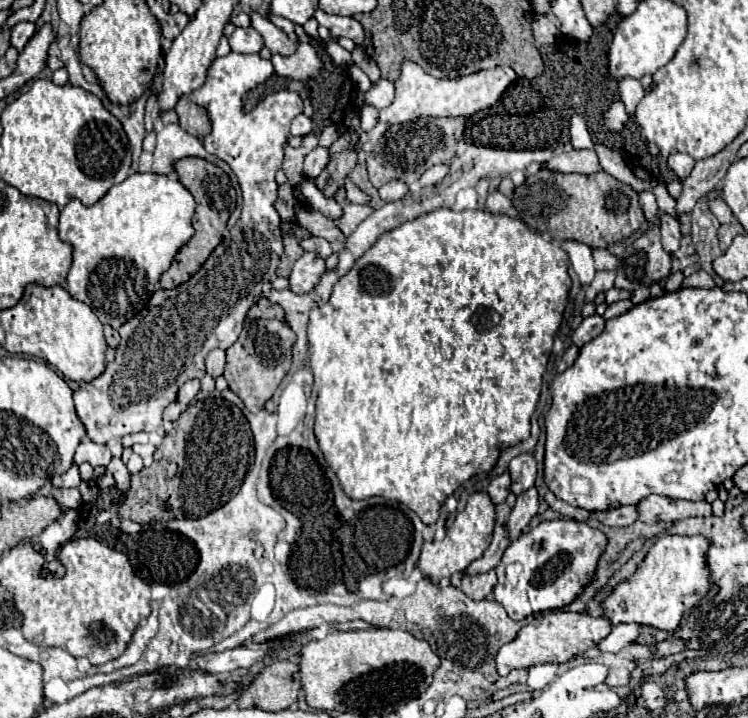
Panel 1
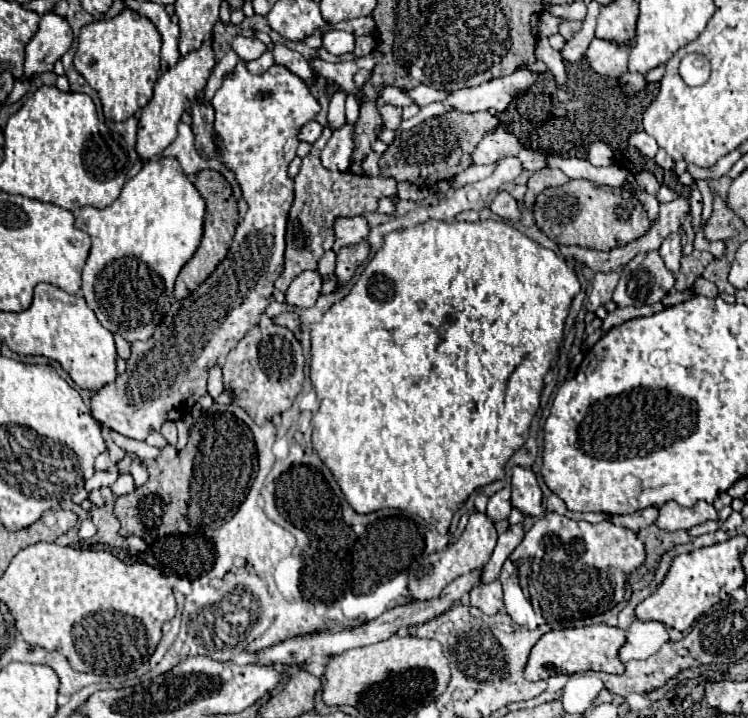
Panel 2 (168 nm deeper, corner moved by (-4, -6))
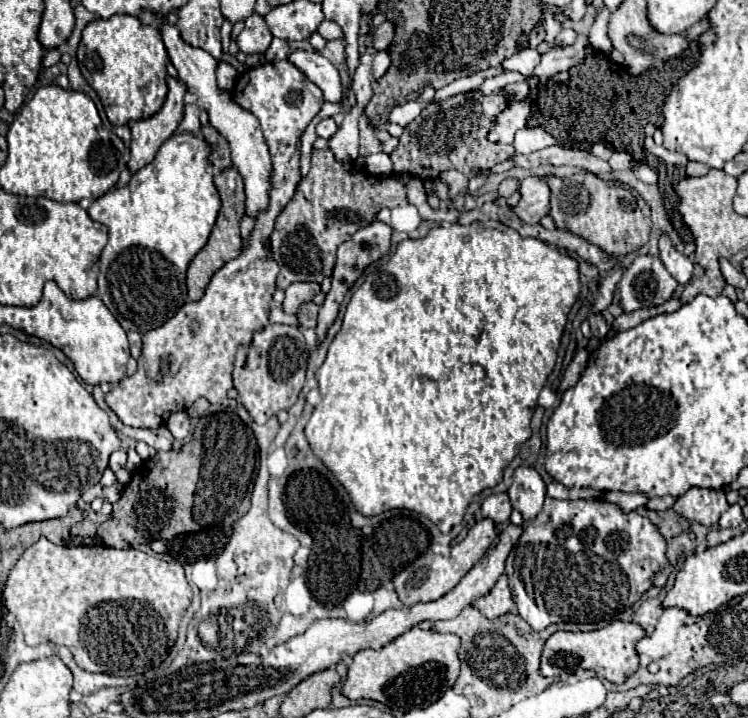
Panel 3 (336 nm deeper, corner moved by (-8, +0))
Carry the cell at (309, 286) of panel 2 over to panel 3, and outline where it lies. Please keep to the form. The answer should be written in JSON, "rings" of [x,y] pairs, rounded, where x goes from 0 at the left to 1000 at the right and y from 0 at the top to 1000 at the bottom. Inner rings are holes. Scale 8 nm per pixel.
{"rings":[[[396,393],[382,401],[382,415],[377,432],[382,437],[396,437],[404,421],[414,421],[428,407],[428,396],[422,393]]]}

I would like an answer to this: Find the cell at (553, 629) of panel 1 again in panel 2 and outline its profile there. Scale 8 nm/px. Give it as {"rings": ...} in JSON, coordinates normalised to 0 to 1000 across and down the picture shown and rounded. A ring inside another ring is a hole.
{"rings":[[[810,869],[735,877],[714,897],[709,916],[703,922],[701,944],[703,947],[727,947],[727,944],[735,944],[738,939],[749,939],[749,936],[767,939],[767,936],[783,936],[783,933],[832,939],[834,925],[826,916],[826,905],[834,894],[837,894],[834,877],[810,872]]]}

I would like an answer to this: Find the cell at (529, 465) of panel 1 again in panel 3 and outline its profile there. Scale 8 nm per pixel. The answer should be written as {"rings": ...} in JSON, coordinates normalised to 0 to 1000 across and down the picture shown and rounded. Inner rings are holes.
{"rings":[[[695,649],[687,657],[687,671],[679,680],[679,691],[684,708],[693,710],[701,724],[714,724],[730,694],[730,674],[714,652]]]}

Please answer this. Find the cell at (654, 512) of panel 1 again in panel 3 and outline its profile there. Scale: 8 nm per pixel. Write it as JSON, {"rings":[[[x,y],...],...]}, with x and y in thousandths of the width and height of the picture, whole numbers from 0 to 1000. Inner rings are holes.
{"rings":[[[922,680],[914,691],[904,696],[898,705],[906,716],[920,724],[936,727],[941,733],[957,733],[960,721],[973,710],[968,682],[949,682],[949,680]]]}

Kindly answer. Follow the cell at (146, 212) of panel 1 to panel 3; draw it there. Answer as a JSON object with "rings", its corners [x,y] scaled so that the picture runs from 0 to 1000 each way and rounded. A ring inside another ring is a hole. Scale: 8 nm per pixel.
{"rings":[[[233,187],[206,226],[184,237],[168,259],[128,276],[118,292],[123,306],[144,315],[131,412],[166,460],[187,465],[206,460],[251,421],[249,373],[273,345],[297,287],[278,240],[281,214],[283,201],[270,187]]]}

